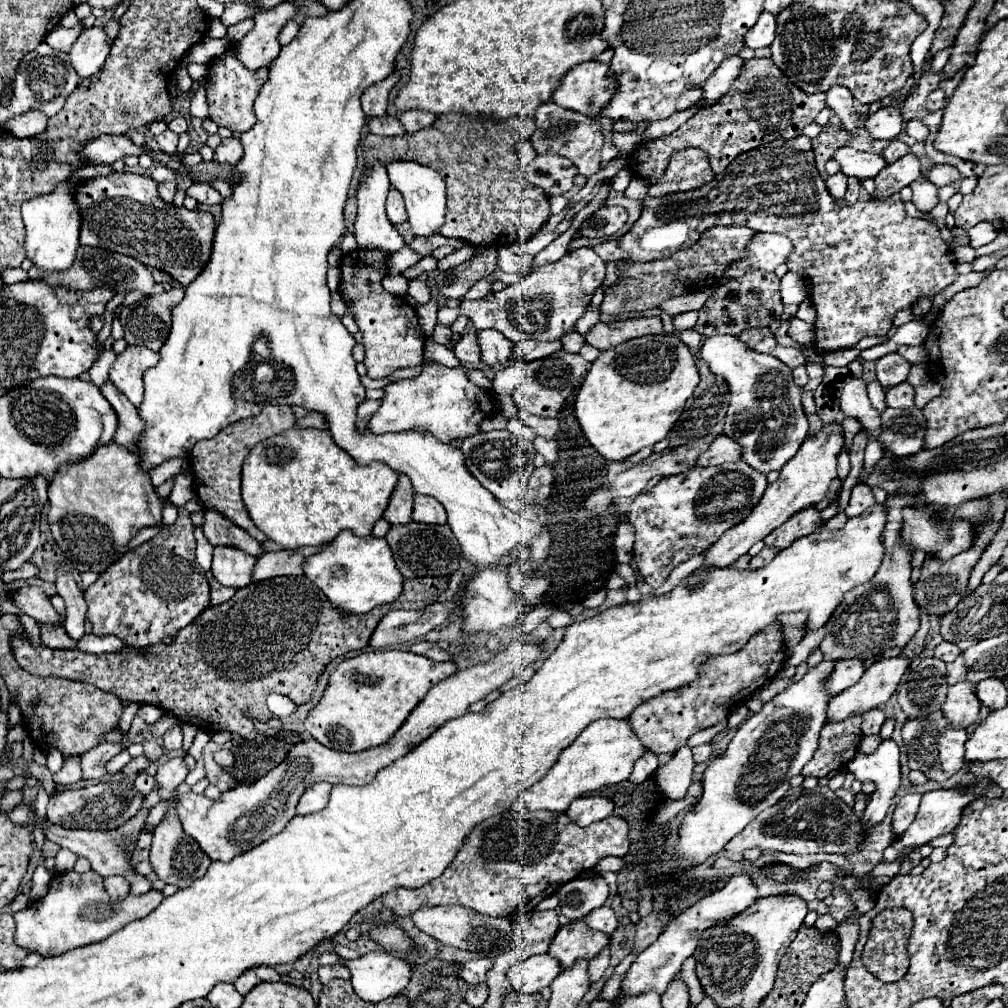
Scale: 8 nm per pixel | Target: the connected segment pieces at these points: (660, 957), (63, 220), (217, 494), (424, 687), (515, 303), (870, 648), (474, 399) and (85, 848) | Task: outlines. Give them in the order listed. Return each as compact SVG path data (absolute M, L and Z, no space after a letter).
M746 874L730 878L722 890L708 894L706 898L698 900L694 906L690 906L682 914L678 914L676 918L672 918L672 922L664 928L664 932L658 936L658 940L654 944L650 944L630 966L628 974L622 980L622 992L640 994L640 992L648 992L648 990L658 990L664 994L668 980L672 980L672 976L676 976L676 972L680 970L684 960L694 954L702 932L716 924L728 922L732 916L740 914L754 902L756 902L756 884Z
M70 176L66 182L60 182L50 194L32 198L22 204L22 220L26 226L26 244L24 244L26 258L46 272L64 272L64 268L72 266L72 260L76 256L76 248L80 244L78 242L78 238L80 238L80 208L76 204L76 186L82 186L84 182L86 182L86 178Z
M266 406L258 416L238 420L236 424L230 424L220 432L218 436L210 440L202 440L200 444L194 446L190 454L190 468L192 468L192 480L194 480L194 490L198 498L204 502L206 508L216 508L220 514L228 516L234 524L244 528L250 536L254 536L260 544L266 540L266 534L256 528L252 518L248 516L248 510L242 502L240 496L240 476L242 476L242 462L248 456L248 452L262 440L276 436L284 430L294 428L294 414L290 406Z
M364 652L338 664L322 700L308 714L304 728L314 740L332 750L360 752L376 748L396 734L434 684L456 672L458 666L454 662L434 662L412 652Z
M592 248L570 250L554 264L546 264L526 280L510 284L500 292L492 292L480 300L462 300L460 314L468 316L476 330L494 328L512 344L520 340L558 340L564 332L574 330L576 320L586 312L594 290L604 280L604 262Z
M892 494L888 496L888 500L884 502L886 508L886 526L884 526L884 534L882 534L882 544L884 544L884 560L878 568L878 572L874 574L874 578L870 580L872 586L856 586L852 590L848 590L848 594L844 594L844 604L840 604L840 608L832 614L832 620L828 620L826 624L826 638L822 640L820 648L824 652L824 658L854 658L854 648L862 650L862 652L872 652L874 656L884 652L886 648L892 646L906 646L910 642L910 638L916 634L918 626L920 626L920 612L918 606L914 604L914 588L910 584L910 550L906 548L900 530L902 530L902 508L908 506L916 506L916 498L910 494Z
M424 364L422 374L412 380L400 380L386 386L382 406L370 420L374 434L404 432L412 428L430 430L440 442L450 444L480 432L480 422L494 414L494 398L488 390L478 388L468 380L468 368L446 368L438 364Z
M148 808L146 810L140 810L132 820L128 820L122 828L118 830L112 830L112 832L102 832L102 830L66 830L64 826L58 826L58 824L52 824L50 820L44 818L42 822L42 830L44 830L44 836L50 840L50 842L56 842L60 848L68 848L72 852L76 852L78 856L86 856L92 864L92 870L98 872L102 878L108 878L108 876L114 876L114 874L120 874L124 876L126 880L130 880L132 884L132 890L134 894L142 894L142 892L150 892L152 890L152 884L146 880L146 876L140 876L132 870L130 866L130 852L134 850L136 846L136 840L138 840L138 830L146 824L146 816L148 816Z

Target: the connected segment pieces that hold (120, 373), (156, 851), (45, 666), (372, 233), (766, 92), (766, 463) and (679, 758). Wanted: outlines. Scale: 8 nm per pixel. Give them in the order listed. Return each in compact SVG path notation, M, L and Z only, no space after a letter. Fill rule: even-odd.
M126 346L126 350L118 354L114 364L110 366L110 380L134 406L140 406L144 396L142 374L146 368L152 368L158 362L158 352L144 346Z
M174 806L168 808L164 820L154 830L150 864L162 882L174 884L178 888L188 888L196 878L202 878L206 874L212 860L202 852L202 848L190 836L184 836L184 830L180 828L180 822L176 820L176 816L172 816L172 812L174 812Z
M280 576L272 580L264 580L260 584L248 584L240 588L232 600L206 608L192 624L180 630L174 642L168 648L158 650L158 646L146 648L148 654L136 648L126 648L120 654L86 654L80 650L52 650L44 644L34 646L26 632L12 638L12 654L16 662L36 674L36 676L58 676L68 680L82 680L100 690L114 692L124 702L144 702L154 704L178 720L192 724L208 734L218 730L230 730L240 734L242 738L254 740L258 736L256 722L266 722L272 718L266 696L270 692L284 694L292 698L296 704L306 704L316 690L316 682L324 668L338 656L362 650L368 646L368 638L372 636L380 618L390 610L422 610L434 602L438 602L440 592L448 588L448 578L412 578L404 580L404 592L392 602L374 608L368 614L346 614L332 606L332 602L306 578L306 576ZM250 708L252 720L242 716L242 710Z
M376 162L370 168L368 176L364 178L364 182L360 184L358 194L356 194L358 218L356 218L356 232L354 232L354 236L356 236L360 248L380 248L380 250L392 254L392 252L396 252L396 250L400 250L404 246L404 238L388 222L386 212L384 212L384 202L386 202L388 188L390 188L390 182L388 182L388 174L386 174L386 166L380 164L380 162Z
M752 58L744 64L740 78L732 84L730 92L720 102L702 108L674 134L642 142L640 148L632 152L628 170L638 178L658 180L664 174L672 152L694 146L702 148L710 156L710 166L714 174L720 174L738 154L754 150L772 140L788 140L800 136L804 126L814 122L818 112L824 108L824 94L806 94L792 82L788 82L784 72L780 72L780 68L776 68L770 58Z
M710 336L702 350L700 350L702 360L708 362L712 372L718 376L724 376L724 380L730 386L730 406L726 412L726 424L724 424L724 434L732 440L736 440L742 446L742 460L748 462L754 470L758 472L780 472L782 466L798 452L802 446L806 434L808 434L808 418L802 410L802 388L794 384L792 380L792 370L786 364L780 364L774 356L764 356L760 352L748 352L736 336Z
M682 746L666 766L660 766L654 772L660 792L668 800L682 800L688 794L688 786L692 782L690 780L692 768L694 768L692 752L688 746Z

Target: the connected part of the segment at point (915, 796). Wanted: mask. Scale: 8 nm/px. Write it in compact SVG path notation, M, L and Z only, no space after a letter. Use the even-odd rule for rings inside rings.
M908 792L900 798L896 810L894 810L894 820L892 820L892 832L894 832L894 840L900 838L904 834L904 830L908 830L908 826L914 822L918 806L920 806L922 794L920 792Z

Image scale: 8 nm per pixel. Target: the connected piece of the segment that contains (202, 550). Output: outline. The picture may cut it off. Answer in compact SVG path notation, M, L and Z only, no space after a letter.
M200 526L194 528L194 536L196 536L196 562L202 566L202 570L210 570L214 546L206 540L206 536L202 534Z

